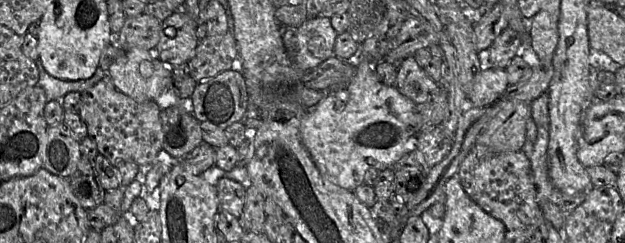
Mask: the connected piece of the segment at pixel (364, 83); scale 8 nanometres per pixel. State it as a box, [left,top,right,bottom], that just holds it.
[300,64,420,191]

